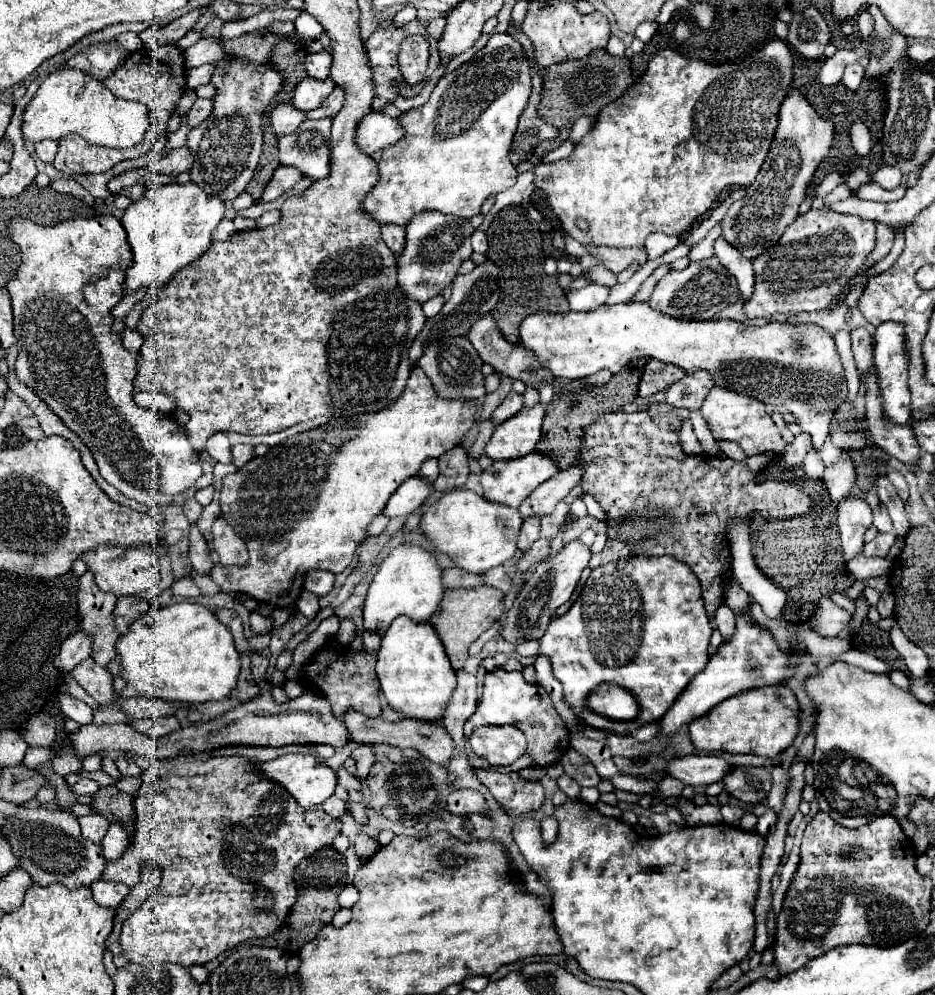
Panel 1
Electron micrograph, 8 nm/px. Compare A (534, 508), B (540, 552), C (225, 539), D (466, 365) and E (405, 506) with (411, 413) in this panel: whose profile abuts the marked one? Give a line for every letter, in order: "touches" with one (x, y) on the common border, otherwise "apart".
A: apart
B: apart
C: touches (241, 537)
D: touches (437, 392)
E: touches (395, 490)

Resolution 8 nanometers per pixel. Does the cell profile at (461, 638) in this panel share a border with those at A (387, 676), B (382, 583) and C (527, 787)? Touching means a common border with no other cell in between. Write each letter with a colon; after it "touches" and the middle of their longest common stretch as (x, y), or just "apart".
A: touches (443, 645)
B: touches (438, 605)
C: apart

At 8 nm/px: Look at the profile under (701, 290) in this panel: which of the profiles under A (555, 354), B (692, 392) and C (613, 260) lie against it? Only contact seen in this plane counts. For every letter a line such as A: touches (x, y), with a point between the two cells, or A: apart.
A: touches (678, 317)
B: apart
C: apart

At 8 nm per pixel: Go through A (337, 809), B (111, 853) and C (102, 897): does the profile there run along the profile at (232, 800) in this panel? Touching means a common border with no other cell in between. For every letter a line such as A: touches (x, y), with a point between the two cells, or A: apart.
A: touches (328, 813)
B: touches (122, 853)
C: touches (115, 881)

